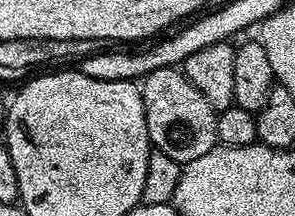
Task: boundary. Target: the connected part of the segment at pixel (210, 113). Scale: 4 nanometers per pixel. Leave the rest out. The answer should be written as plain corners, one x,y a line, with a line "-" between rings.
162,67
141,79
140,89
144,100
144,120
148,124
150,145
155,150
172,156
172,160
188,163
200,160
209,150
219,145
216,132
218,119
214,105
188,80
181,69

